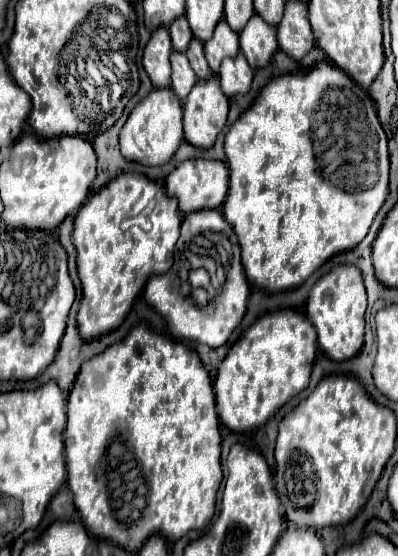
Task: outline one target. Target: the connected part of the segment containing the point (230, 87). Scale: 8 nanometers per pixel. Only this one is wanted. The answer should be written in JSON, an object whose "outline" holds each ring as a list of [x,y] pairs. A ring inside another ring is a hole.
{"outline":[[[243,54],[223,60],[219,70],[219,82],[229,98],[237,94],[247,94],[251,88],[251,80],[253,80],[253,70]]]}

